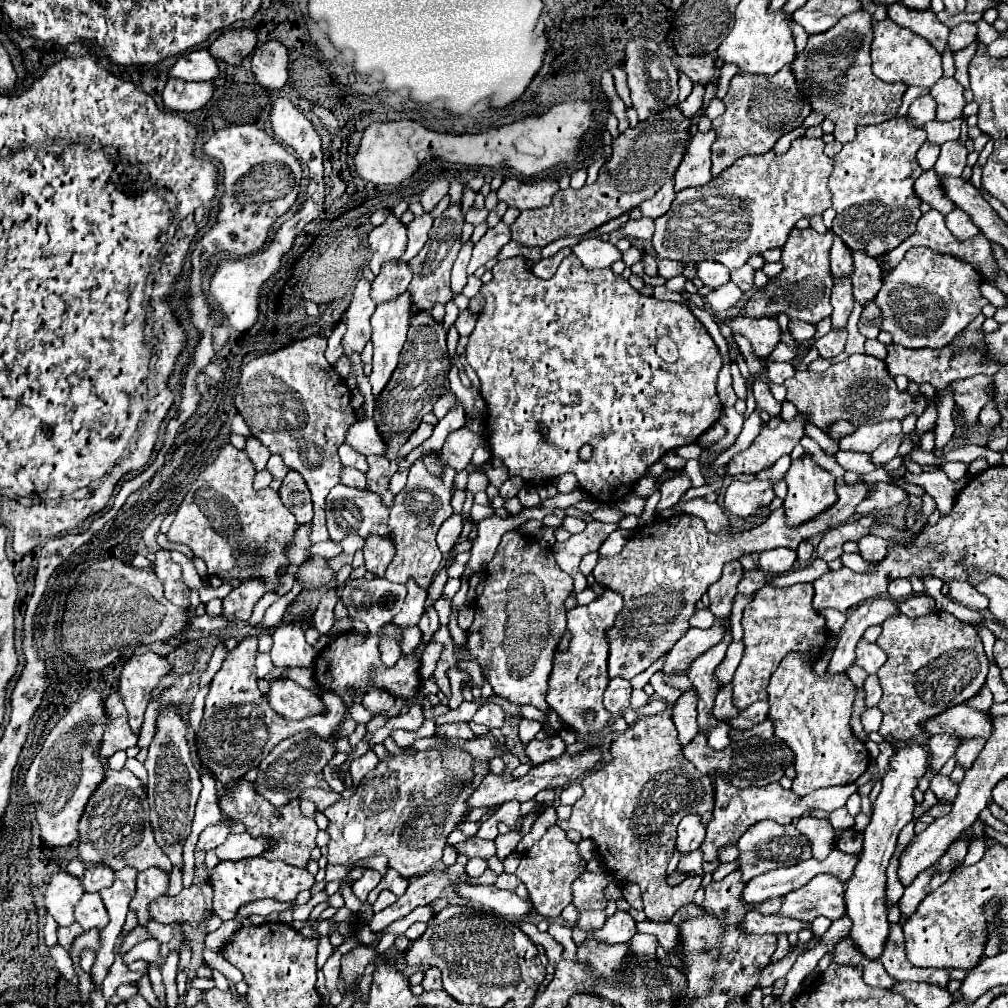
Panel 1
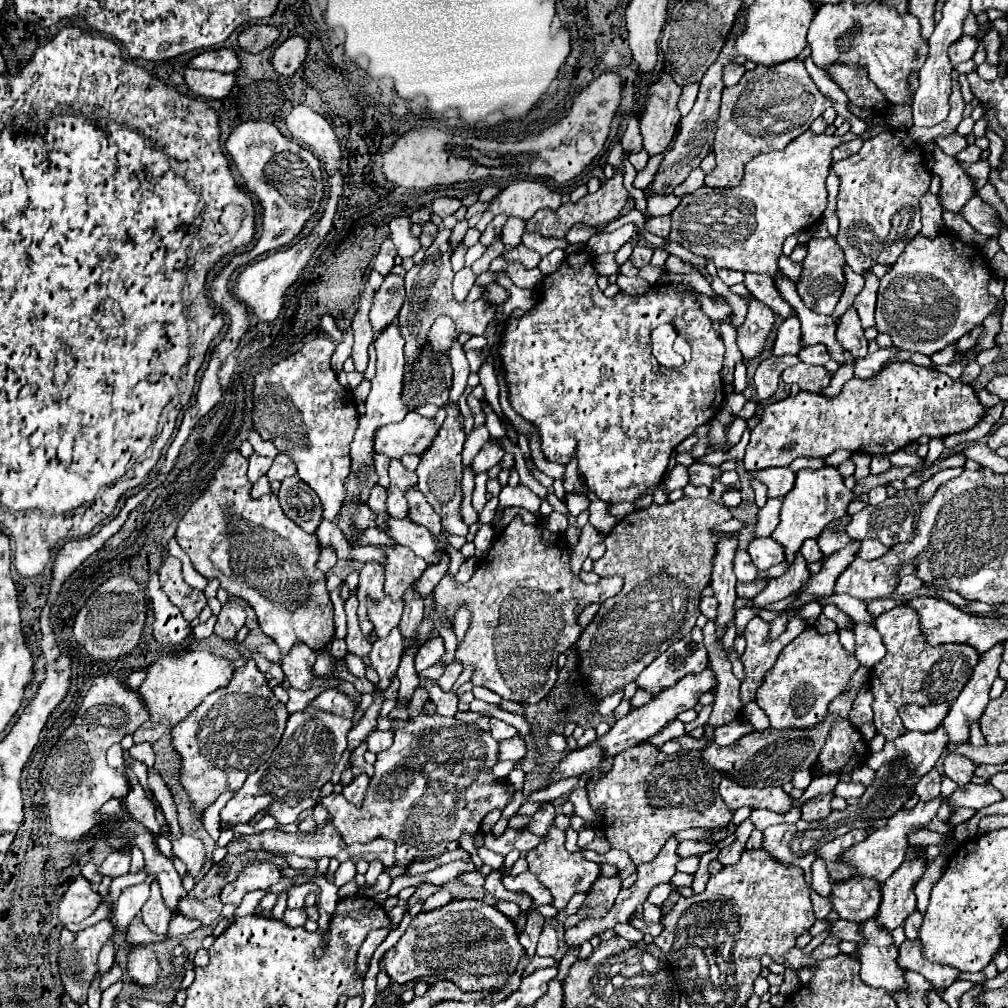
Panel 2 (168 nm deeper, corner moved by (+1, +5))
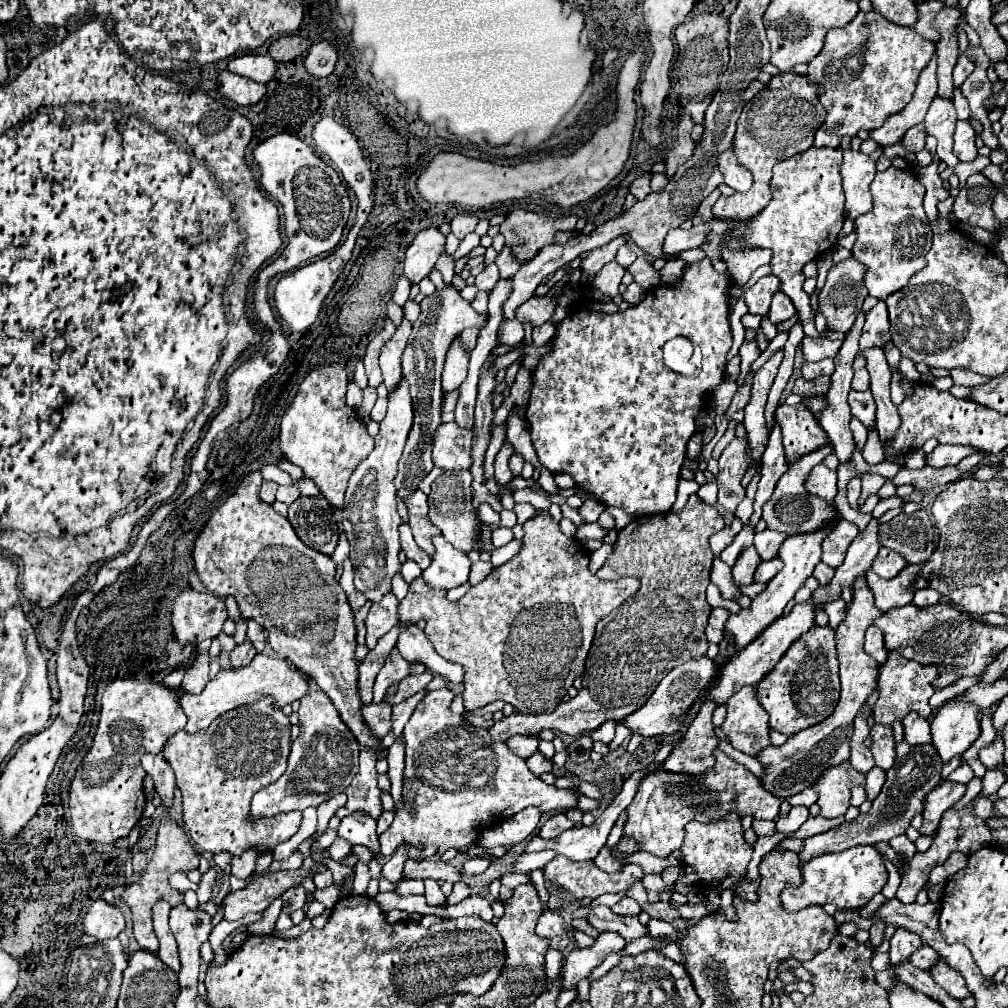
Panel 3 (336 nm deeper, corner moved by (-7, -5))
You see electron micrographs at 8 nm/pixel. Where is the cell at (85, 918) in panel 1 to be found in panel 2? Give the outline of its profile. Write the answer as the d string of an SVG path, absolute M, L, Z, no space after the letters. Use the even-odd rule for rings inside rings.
M101 920L95 926L85 928L77 934L75 942L63 950L61 976L63 970L71 970L71 976L63 976L67 994L79 1004L87 996L89 982L97 973L97 958L103 942L113 934L113 924L109 920Z

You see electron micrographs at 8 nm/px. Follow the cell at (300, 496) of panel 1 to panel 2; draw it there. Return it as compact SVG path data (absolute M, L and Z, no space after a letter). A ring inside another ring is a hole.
M289 476L281 482L277 496L283 512L305 532L313 534L321 522L321 504L317 494L299 476Z

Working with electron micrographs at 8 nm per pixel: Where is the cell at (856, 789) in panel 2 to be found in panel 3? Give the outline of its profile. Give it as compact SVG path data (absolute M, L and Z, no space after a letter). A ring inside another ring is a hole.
M873 766L873 768L867 772L867 786L865 786L865 790L867 790L867 800L877 798L877 794L881 792L883 782L885 782L885 770Z

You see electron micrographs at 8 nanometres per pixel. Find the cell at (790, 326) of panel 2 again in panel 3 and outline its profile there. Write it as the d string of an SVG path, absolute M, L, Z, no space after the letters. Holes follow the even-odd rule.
M803 338L803 356L807 362L817 362L823 358L835 358L837 350L841 348L841 340L829 340L829 338Z

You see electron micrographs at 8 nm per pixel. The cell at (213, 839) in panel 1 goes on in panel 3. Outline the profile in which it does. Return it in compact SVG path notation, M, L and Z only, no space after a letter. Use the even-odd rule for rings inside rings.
M315 682L309 684L309 694L301 698L297 714L301 734L291 746L289 766L275 784L269 784L253 796L251 818L277 816L281 812L305 810L309 806L315 808L331 796L343 792L359 772L359 744L339 718L339 712L333 708L329 696ZM313 744L319 744L319 754L313 754Z

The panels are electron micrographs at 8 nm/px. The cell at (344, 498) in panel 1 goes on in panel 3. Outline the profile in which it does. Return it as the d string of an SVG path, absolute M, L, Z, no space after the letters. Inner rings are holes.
M435 536L433 544L435 544L435 556L431 558L431 566L423 572L423 580L431 588L443 588L443 590L451 590L465 584L471 568L469 556L449 546L449 542L445 542L443 536Z

